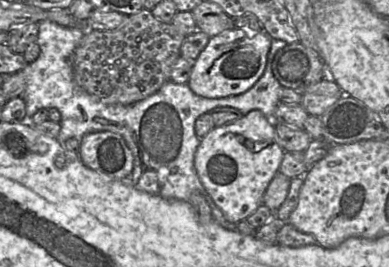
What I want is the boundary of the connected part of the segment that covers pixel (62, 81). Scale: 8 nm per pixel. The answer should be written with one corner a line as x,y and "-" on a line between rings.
50,20
39,22
36,43
40,48
40,54
35,61
27,64
23,70
19,71
25,78
26,83
22,98
26,104
27,118
32,118
41,109
56,108
61,114
61,130
56,139
62,144
70,138
81,140
86,134
93,132
109,131
121,135
134,156
134,169
129,182
135,188
166,199
181,201
189,201
191,194
194,192
205,194
206,190
195,169
195,155
201,141
195,131
195,122
202,114
211,113
222,107
235,108
242,115
253,110
259,110
271,124
277,125
275,111
280,103
280,92
283,87
273,75
272,61
275,54
282,49
283,40
272,40
267,56
267,64
262,76
248,91
242,94
210,99
196,95
188,84
176,84
168,81
155,94
142,101
130,105
113,105
104,103
97,97
90,95
75,81
71,56
85,33
81,27
82,25
64,27

